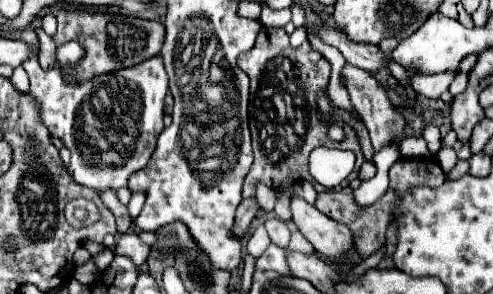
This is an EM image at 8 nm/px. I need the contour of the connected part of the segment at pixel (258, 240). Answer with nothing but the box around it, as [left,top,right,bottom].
[246,223,270,257]

